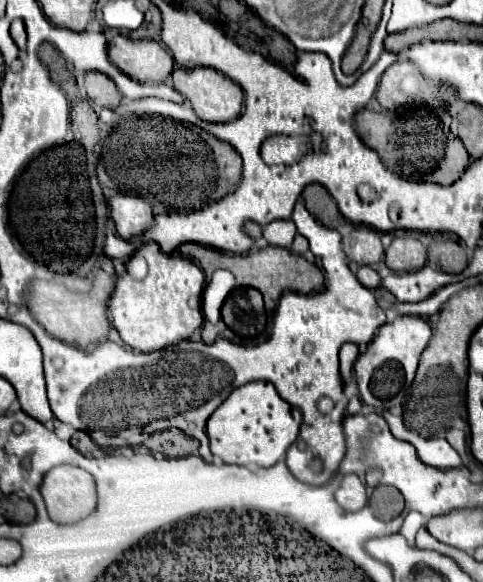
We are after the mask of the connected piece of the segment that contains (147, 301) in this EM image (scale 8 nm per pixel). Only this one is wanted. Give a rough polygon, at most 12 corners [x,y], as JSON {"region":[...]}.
{"region":[[144,243],[126,261],[108,319],[142,353],[204,323],[204,271]]}

